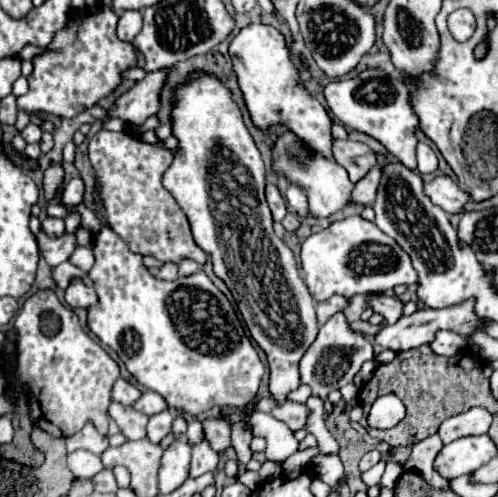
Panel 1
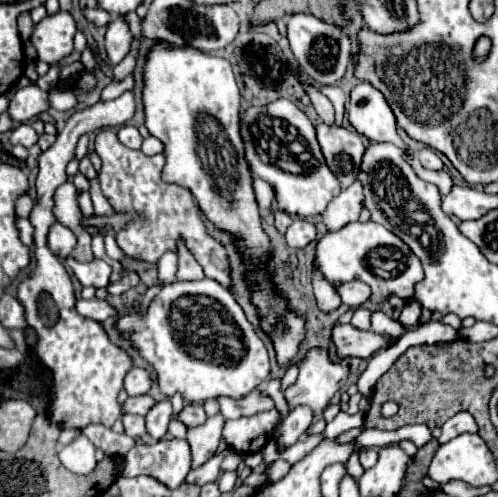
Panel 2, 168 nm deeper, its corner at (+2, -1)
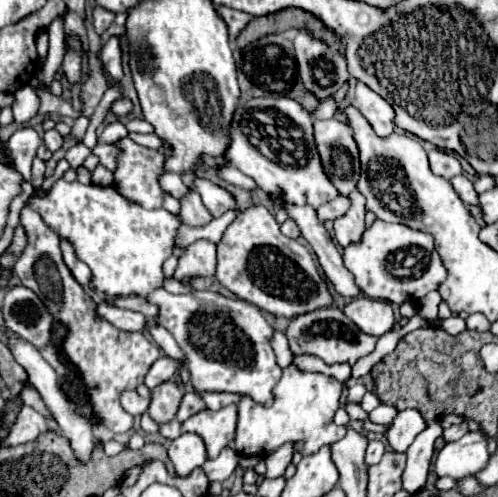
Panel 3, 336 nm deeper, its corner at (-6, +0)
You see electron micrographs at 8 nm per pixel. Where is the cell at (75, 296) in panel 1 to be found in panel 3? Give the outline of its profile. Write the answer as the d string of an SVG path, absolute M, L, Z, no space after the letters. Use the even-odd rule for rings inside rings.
M98 304L98 314L112 322L116 328L126 332L144 332L148 330L148 318L140 312L124 310L124 308L110 308L106 304Z

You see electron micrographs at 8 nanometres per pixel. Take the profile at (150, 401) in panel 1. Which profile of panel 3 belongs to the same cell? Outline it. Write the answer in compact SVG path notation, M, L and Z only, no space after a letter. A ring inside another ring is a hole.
M126 390L122 396L120 396L120 404L122 408L132 414L132 416L138 416L138 414L144 414L148 410L148 404L150 400L148 398L140 398L136 394L136 390Z

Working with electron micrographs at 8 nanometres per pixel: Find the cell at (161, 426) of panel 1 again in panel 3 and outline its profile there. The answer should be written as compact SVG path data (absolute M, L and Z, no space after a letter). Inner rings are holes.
M172 380L156 386L156 390L152 390L152 400L150 400L150 406L148 406L148 414L158 424L164 424L164 422L172 420L178 412L182 396L184 396L182 386L172 382Z

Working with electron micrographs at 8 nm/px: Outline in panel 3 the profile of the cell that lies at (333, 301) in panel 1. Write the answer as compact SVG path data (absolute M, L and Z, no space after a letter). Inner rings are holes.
M338 196L338 198L334 198L332 202L320 206L320 208L318 208L318 216L320 216L322 222L324 222L324 220L334 220L334 218L344 216L346 210L348 210L348 206L350 206L350 198L348 198L348 196Z

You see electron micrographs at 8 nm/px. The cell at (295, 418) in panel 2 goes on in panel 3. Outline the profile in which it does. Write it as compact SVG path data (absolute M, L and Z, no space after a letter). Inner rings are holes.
M284 444L280 446L274 454L266 456L266 466L268 466L268 472L264 474L266 478L278 478L278 476L284 476L290 460L292 460L292 452L294 452L294 446L292 444Z

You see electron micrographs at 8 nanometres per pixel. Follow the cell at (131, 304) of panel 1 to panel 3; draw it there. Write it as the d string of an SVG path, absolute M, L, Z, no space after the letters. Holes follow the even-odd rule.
M164 288L154 292L154 304L160 306L160 318L170 318L160 322L170 324L170 334L180 344L190 366L196 392L248 394L262 406L272 404L272 388L280 380L282 370L276 364L276 354L268 340L274 328L256 306L208 290L176 296L168 294Z

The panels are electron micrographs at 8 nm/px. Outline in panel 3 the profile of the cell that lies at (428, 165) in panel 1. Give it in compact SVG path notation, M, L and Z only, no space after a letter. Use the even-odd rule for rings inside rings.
M430 150L428 160L430 160L430 168L436 176L450 180L450 178L462 174L462 166L460 166L458 158L454 158L452 154L448 154L444 150Z

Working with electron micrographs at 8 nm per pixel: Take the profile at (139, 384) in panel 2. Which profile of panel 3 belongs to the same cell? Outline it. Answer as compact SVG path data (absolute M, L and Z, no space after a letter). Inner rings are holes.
M168 356L158 358L158 360L152 364L152 368L148 370L144 384L146 384L150 390L154 390L158 384L170 380L170 378L172 378L174 374L178 374L178 372L180 372L180 362L178 362L178 360L172 360L172 358L168 358Z

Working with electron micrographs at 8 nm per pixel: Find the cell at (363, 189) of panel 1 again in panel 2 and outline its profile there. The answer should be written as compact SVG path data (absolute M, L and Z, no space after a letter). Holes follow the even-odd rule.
M354 181L348 189L336 195L332 203L328 203L328 209L324 211L324 223L328 231L338 231L346 223L356 221L362 207L364 207L364 189L360 181Z

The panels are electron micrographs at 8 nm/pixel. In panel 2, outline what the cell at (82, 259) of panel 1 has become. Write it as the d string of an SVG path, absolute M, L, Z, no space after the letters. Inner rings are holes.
M54 223L48 231L48 247L60 259L66 259L72 253L72 247L76 247L76 235L72 235L62 223Z

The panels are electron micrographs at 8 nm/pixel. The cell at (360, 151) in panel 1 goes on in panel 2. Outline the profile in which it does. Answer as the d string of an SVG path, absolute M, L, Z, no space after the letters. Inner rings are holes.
M324 123L316 127L316 135L328 167L342 181L344 189L350 187L360 175L360 163L366 151L362 137L356 131Z

